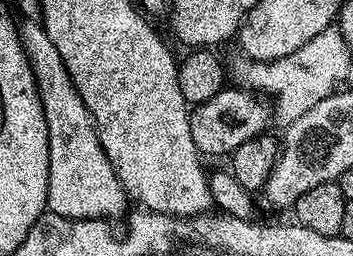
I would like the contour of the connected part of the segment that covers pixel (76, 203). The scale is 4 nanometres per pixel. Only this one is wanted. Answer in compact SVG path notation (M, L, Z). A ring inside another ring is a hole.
M24 21L19 30L26 59L34 71L48 128L50 175L47 212L75 221L103 221L120 216L123 218L130 209L128 192L122 187L110 159L106 159L106 151L102 151L96 124L92 122L86 103L82 103L82 95L78 95L70 73L62 63L62 55L58 55L58 47L54 47L50 35L46 35L41 23Z

